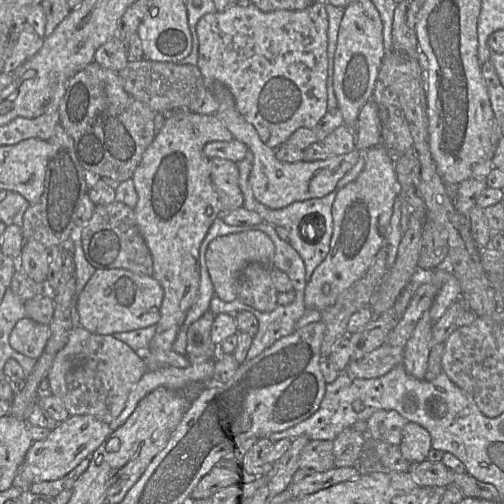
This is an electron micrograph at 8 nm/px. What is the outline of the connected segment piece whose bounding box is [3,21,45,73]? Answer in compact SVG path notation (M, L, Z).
M26 21L11 54L5 61L3 71L13 73L41 49L44 40L45 36L39 35L34 27Z

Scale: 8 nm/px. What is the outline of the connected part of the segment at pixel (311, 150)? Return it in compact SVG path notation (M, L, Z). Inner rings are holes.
M342 124L324 140L317 142L303 152L304 161L325 160L352 152L356 148L356 138L353 128Z

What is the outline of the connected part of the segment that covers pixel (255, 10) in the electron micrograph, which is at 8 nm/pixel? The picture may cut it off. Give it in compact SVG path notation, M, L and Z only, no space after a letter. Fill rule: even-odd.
M313 2L313 4L303 10L276 10L263 12L254 4L236 4L225 11L205 14L197 23L197 35L199 40L199 56L197 66L205 79L209 83L204 103L197 113L216 114L219 104L216 97L210 91L210 82L220 82L232 93L236 107L244 119L252 124L260 139L270 148L276 150L283 145L288 138L299 128L315 127L326 114L327 110L327 77L328 77L328 15L325 4Z

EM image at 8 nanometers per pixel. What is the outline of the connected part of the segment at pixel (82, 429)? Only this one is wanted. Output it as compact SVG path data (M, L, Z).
M90 415L69 416L40 441L33 441L22 465L24 479L30 484L55 481L77 467L105 441L110 425Z

